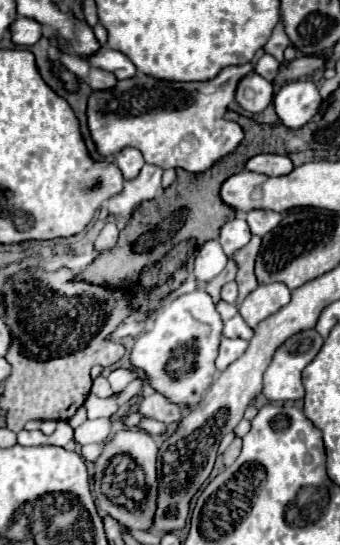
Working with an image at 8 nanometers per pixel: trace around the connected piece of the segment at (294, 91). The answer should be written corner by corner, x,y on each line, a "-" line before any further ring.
290,81
282,85
274,97
276,113
280,121
290,129
306,125
318,111
320,103
322,97
312,81

